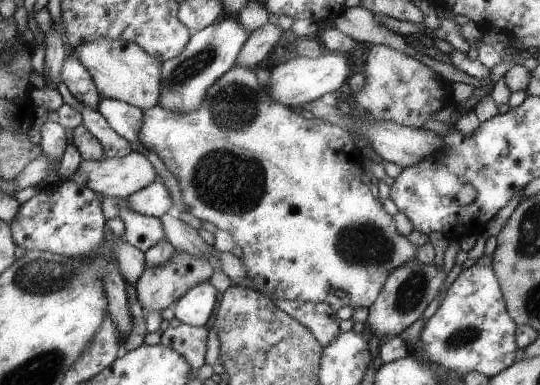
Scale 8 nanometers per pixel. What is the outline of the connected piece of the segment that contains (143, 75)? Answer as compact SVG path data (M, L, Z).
M100 37L81 42L73 52L91 74L102 97L126 101L143 111L152 108L161 98L164 81L161 77L162 62L150 56L140 45L130 41Z

